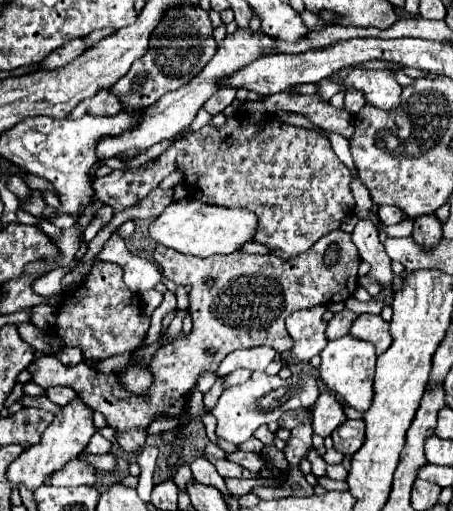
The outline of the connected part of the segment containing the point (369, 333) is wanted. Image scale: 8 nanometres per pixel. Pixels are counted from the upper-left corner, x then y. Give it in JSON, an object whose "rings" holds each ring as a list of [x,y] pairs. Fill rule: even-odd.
{"rings":[[[360,314],[350,328],[350,336],[352,338],[362,338],[368,340],[376,346],[376,354],[382,354],[388,344],[392,342],[390,336],[390,326],[386,320],[382,320],[382,316],[378,314]]]}

